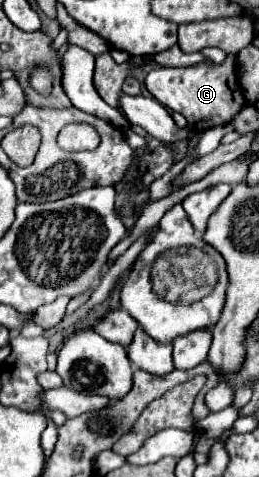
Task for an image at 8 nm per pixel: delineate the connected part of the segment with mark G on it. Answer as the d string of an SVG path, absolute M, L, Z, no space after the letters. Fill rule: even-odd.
M227 55L223 65L201 63L195 67L157 67L147 79L145 87L151 95L167 109L179 111L191 129L205 131L217 125L225 125L233 121L233 117L241 111L241 85L237 79L237 57Z

